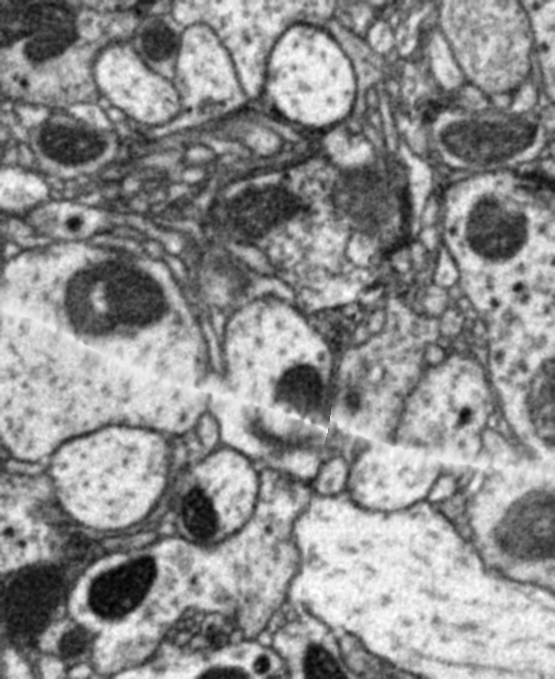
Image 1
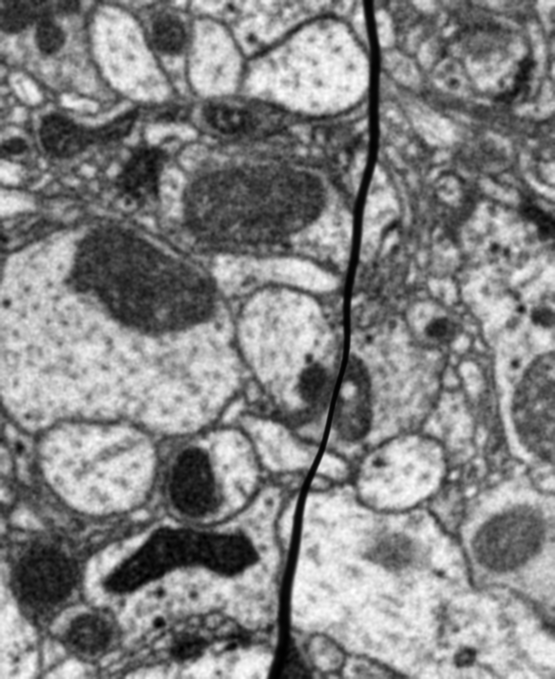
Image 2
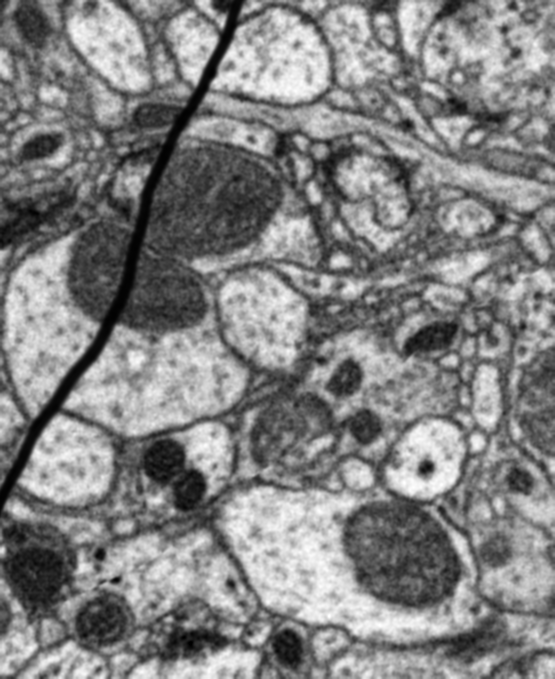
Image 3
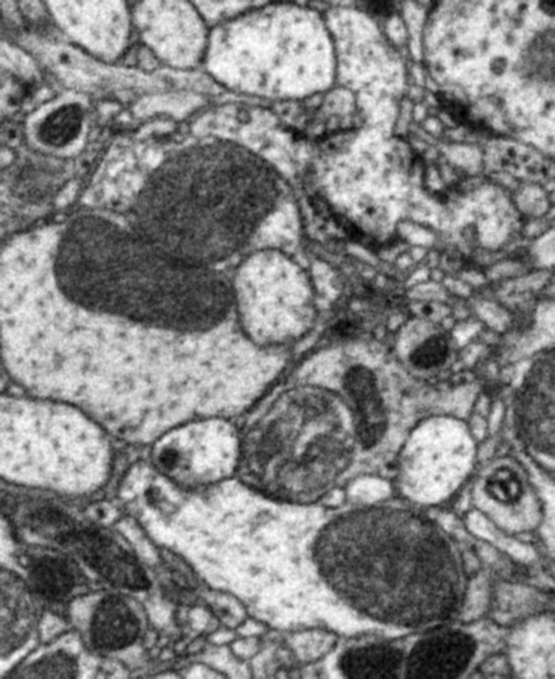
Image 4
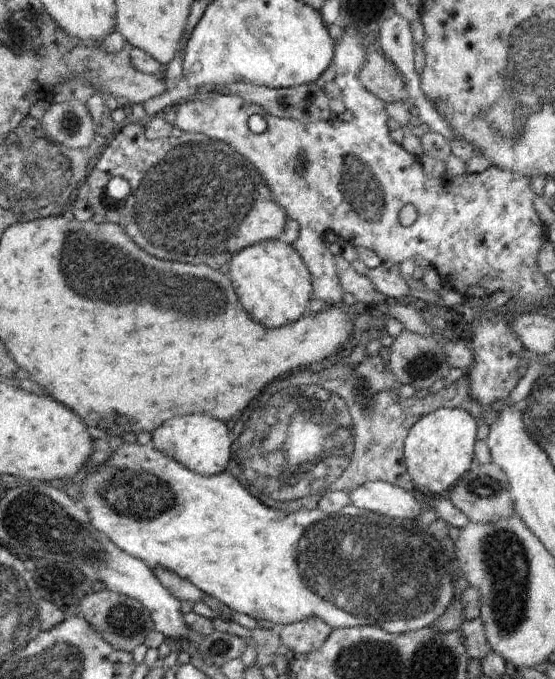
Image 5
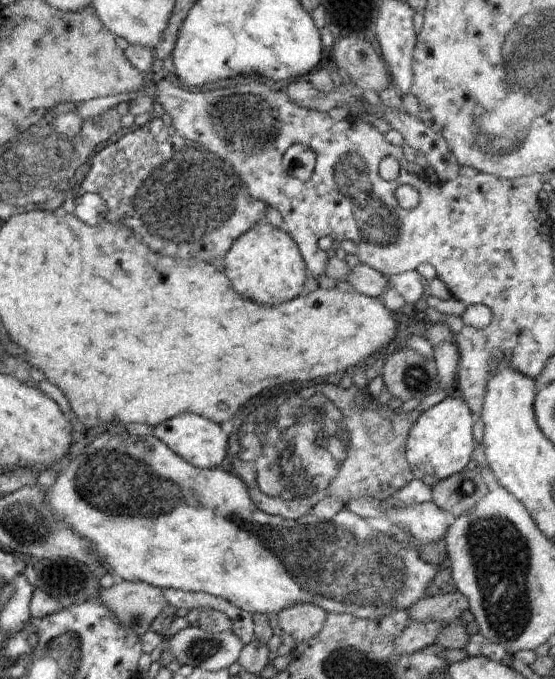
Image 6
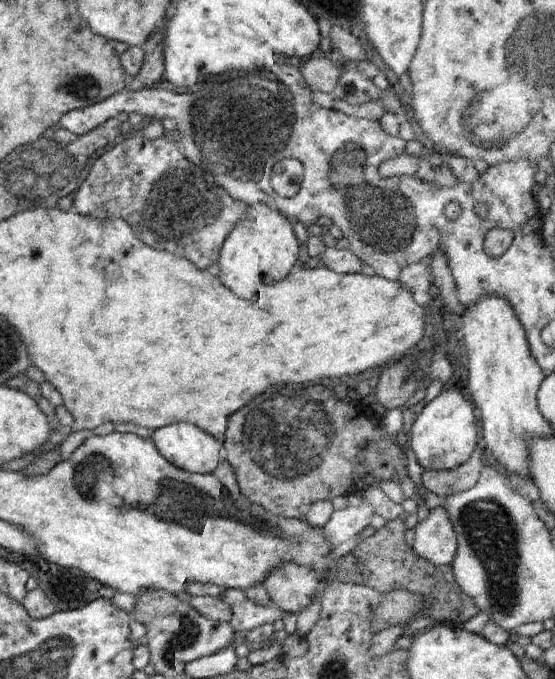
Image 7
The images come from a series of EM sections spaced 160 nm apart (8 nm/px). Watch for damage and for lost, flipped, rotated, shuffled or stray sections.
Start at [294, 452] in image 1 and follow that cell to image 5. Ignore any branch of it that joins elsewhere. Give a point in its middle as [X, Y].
[383, 499]

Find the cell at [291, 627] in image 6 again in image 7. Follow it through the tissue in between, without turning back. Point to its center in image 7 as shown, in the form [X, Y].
[291, 587]

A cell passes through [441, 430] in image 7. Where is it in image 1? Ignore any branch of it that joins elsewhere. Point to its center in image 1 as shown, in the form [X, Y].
[386, 478]

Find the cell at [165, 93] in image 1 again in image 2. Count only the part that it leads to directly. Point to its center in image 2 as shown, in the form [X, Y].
[117, 39]

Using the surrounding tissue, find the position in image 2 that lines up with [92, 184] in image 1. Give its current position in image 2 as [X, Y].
[101, 180]

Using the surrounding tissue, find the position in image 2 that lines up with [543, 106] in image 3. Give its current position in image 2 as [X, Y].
[547, 103]

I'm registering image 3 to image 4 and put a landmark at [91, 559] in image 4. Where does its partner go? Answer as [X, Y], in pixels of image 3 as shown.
[79, 559]

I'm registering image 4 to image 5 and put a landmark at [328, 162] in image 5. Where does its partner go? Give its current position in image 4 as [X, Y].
[328, 162]

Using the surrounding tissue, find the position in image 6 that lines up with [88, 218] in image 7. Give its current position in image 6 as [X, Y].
[89, 209]

